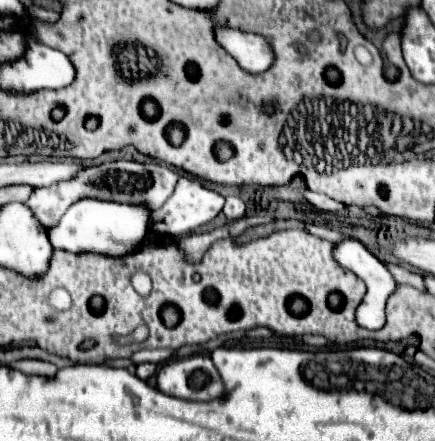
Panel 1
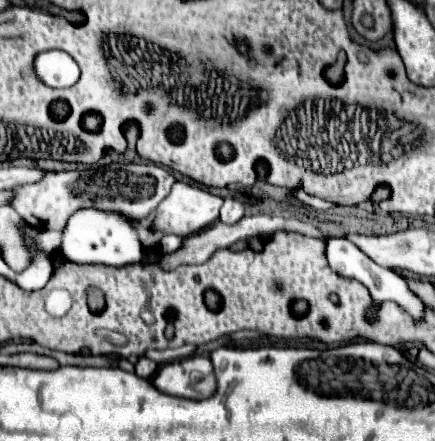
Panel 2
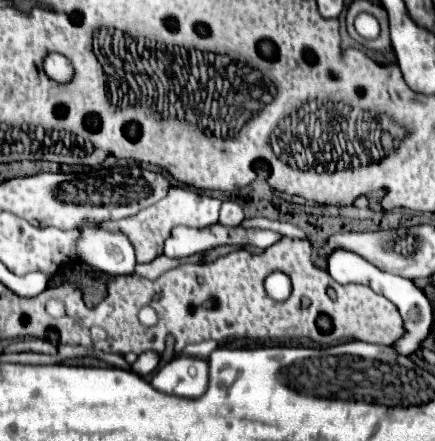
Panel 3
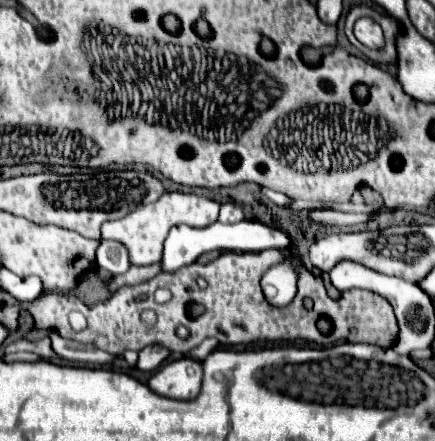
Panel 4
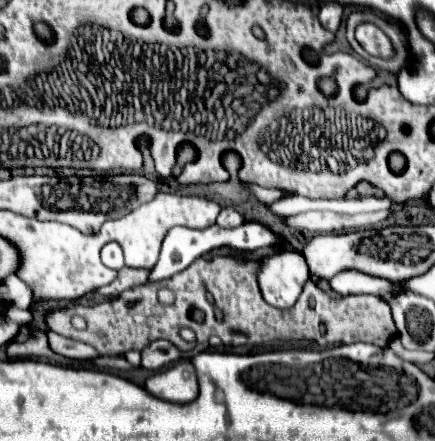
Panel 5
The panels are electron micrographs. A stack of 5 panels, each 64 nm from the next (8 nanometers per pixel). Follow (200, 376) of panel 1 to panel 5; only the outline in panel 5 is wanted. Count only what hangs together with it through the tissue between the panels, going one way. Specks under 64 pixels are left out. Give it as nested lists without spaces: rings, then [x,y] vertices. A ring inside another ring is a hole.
[[[180,360],[174,366],[152,374],[146,380],[146,390],[160,400],[174,404],[188,404],[198,396],[194,366],[190,364],[190,360]]]

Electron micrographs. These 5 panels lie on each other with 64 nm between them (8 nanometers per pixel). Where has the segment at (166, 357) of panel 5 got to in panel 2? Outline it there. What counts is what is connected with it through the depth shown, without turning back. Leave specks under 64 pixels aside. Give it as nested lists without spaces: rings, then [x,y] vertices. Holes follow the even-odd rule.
[[[142,356],[142,358],[136,362],[136,374],[138,374],[140,378],[150,378],[150,376],[156,372],[156,368],[158,368],[158,364],[156,364],[154,360],[146,358],[146,356]]]

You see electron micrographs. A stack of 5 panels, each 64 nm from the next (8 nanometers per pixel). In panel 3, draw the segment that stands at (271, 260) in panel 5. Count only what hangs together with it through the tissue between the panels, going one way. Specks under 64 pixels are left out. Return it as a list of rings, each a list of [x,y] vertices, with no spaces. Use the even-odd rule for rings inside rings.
[[[280,270],[272,272],[272,276],[268,276],[264,280],[264,288],[266,288],[268,296],[272,300],[276,300],[276,302],[284,302],[292,294],[292,282],[290,282],[290,278],[284,272],[280,272]]]

